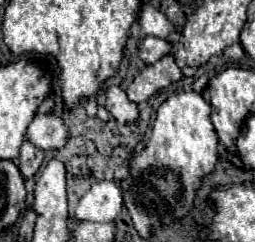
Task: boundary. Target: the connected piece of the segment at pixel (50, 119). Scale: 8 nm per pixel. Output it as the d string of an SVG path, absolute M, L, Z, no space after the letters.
M46 113L46 115L34 117L34 121L28 125L26 139L42 151L62 149L66 145L68 131L66 131L66 125L60 117L52 115L52 113Z

